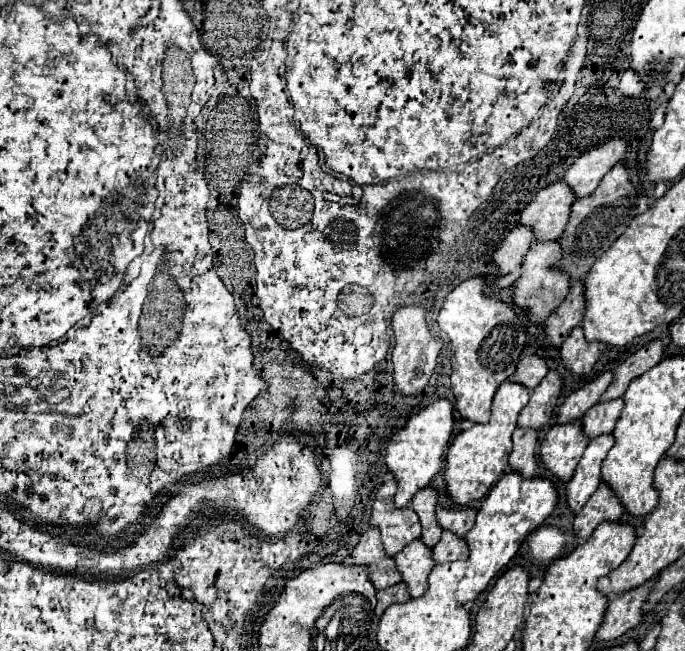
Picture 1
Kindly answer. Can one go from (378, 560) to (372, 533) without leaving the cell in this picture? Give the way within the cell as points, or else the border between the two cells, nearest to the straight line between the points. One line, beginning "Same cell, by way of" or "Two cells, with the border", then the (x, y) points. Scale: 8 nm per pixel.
Same cell, by way of (374, 547)

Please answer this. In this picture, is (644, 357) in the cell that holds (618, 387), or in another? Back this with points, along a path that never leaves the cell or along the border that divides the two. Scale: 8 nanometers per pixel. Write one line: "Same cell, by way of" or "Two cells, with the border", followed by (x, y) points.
Same cell, by way of (631, 372)

